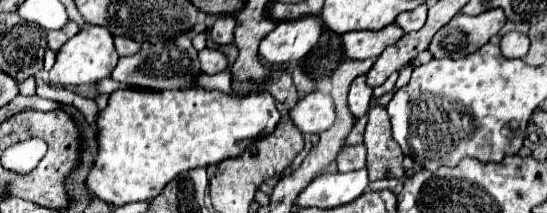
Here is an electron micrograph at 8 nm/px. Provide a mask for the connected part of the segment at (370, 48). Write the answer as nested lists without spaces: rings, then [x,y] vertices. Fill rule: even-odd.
[[[393,24],[387,26],[385,30],[379,32],[345,32],[343,38],[343,48],[345,48],[345,56],[349,60],[365,60],[365,58],[379,58],[381,52],[395,44],[399,38],[403,36],[403,30]]]

